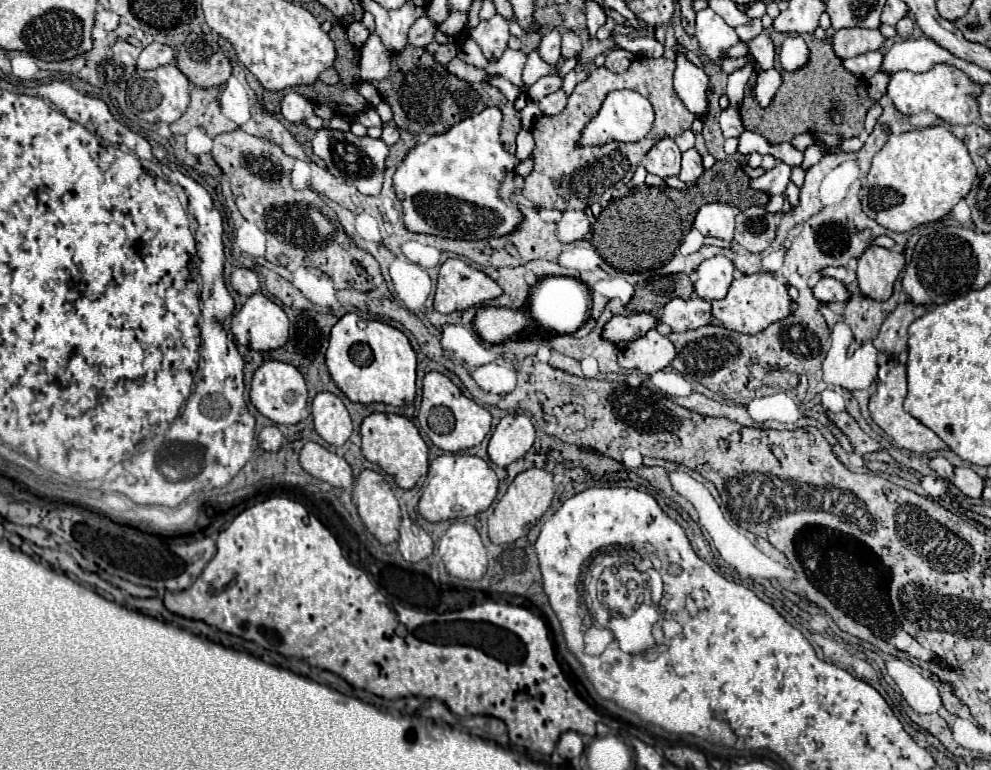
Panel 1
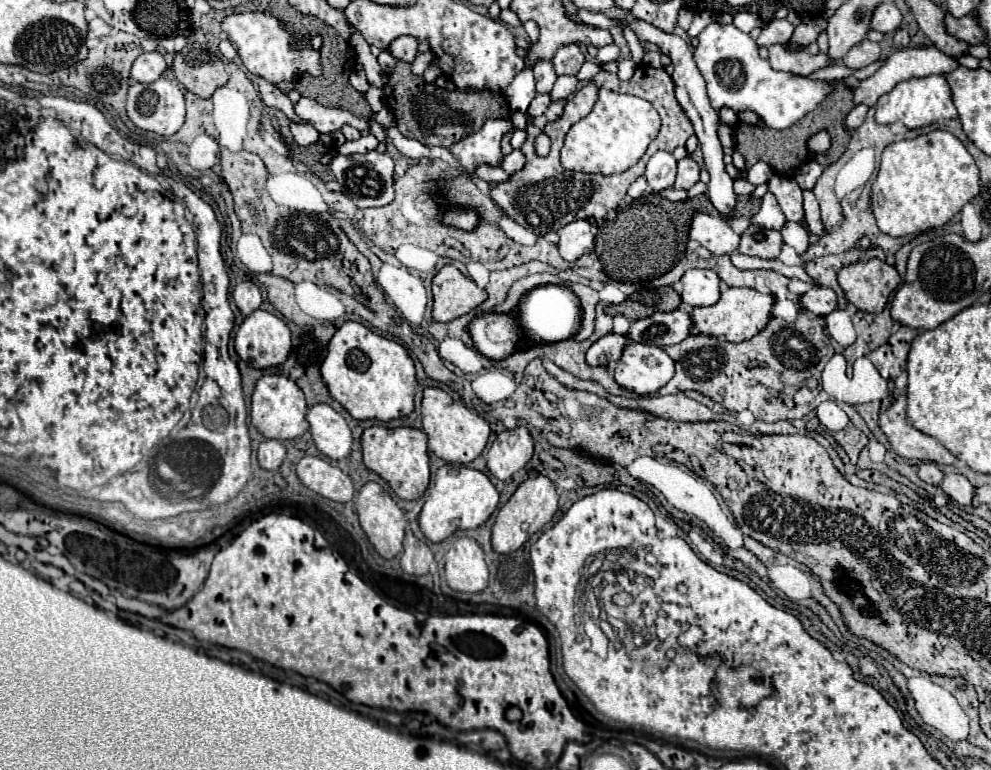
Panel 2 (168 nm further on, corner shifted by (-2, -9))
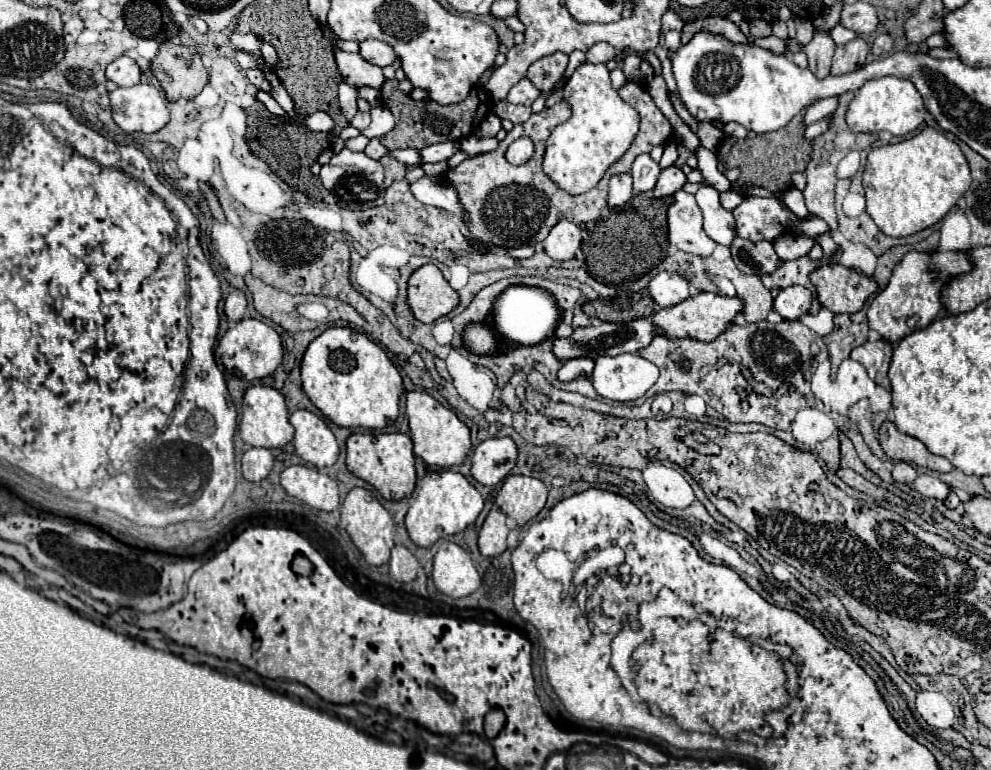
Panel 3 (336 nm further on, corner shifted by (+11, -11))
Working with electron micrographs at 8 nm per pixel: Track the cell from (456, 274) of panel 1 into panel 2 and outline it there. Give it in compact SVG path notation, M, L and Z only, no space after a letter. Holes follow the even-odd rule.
M454 265L442 267L432 279L434 321L452 321L486 301L486 291L480 289L470 277L462 275Z

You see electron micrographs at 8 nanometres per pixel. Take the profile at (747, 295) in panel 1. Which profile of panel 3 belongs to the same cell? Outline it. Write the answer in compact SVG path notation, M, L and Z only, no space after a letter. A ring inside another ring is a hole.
M697 293L693 297L687 297L679 305L667 307L667 309L657 309L653 313L653 325L661 329L667 337L671 339L699 339L699 341L713 341L717 335L721 335L727 325L731 325L733 317L743 309L743 301L737 297L723 297L717 293Z

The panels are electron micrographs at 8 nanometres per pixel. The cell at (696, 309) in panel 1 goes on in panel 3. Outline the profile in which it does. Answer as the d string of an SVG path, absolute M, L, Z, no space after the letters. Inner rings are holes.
M635 319L629 323L601 323L599 327L577 327L573 329L573 333L569 337L555 337L553 339L553 355L557 355L557 359L561 361L569 361L569 359L577 359L577 357L589 357L595 359L599 355L621 355L621 353L637 353L639 349L647 347L653 339L653 323L651 319Z

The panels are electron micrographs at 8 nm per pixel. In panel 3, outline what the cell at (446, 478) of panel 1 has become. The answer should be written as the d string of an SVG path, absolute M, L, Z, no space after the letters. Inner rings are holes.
M447 469L431 471L421 479L419 493L405 515L405 527L415 545L431 547L437 539L443 537L443 529L447 537L447 535L455 535L463 531L465 527L473 525L481 509L483 509L483 497L461 473L447 471Z

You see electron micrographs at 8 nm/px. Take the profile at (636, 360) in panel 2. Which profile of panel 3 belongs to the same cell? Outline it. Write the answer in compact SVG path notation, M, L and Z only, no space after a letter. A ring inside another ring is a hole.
M637 353L597 357L591 381L595 391L611 401L627 403L643 397L657 381L659 369Z

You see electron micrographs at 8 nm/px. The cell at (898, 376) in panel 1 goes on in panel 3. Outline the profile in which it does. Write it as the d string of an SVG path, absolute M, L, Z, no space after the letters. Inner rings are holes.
M885 421L879 429L879 443L887 457L905 461L917 467L927 467L939 473L947 473L953 469L953 465L939 455L929 453L929 449L915 437L909 437L905 433L899 433L897 427L891 421Z

